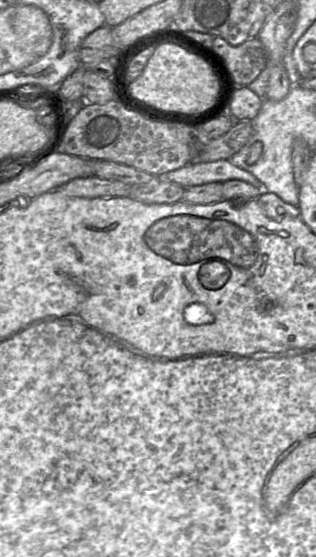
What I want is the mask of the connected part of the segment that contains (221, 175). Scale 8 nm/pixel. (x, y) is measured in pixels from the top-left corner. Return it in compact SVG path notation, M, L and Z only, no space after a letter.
M228 159L190 163L180 169L154 176L160 180L179 184L183 188L212 182L224 183L228 180L242 180L255 187L262 188L261 182L255 176L233 165Z

